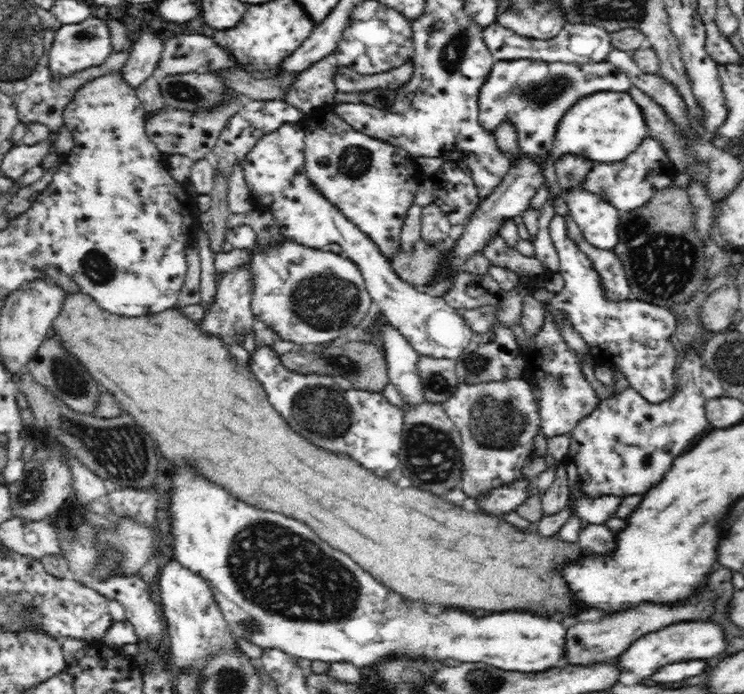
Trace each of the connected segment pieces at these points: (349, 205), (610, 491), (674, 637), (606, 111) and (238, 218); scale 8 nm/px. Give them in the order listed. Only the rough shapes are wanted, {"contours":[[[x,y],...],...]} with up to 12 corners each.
{"contours":[[[333,109],[305,173],[387,259],[420,179],[407,150]],[[698,312],[672,400],[628,387],[578,421],[578,498],[644,494],[710,428]],[[718,622],[670,624],[620,658],[648,678],[660,664],[708,660],[728,648]],[[594,94],[560,122],[551,162],[626,158],[646,136],[629,94]],[[218,173],[210,195],[199,195],[200,225],[212,255],[223,252],[229,228],[247,214],[231,213],[228,180]]]}

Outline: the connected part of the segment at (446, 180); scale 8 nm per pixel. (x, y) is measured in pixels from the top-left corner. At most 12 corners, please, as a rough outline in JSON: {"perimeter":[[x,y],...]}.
{"perimeter":[[444,161],[434,172],[433,204],[451,225],[480,206],[468,166]]}

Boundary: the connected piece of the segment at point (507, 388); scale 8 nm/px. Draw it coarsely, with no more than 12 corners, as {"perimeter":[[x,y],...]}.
{"perimeter":[[523,378],[459,383],[462,486],[480,500],[524,478],[541,428]]}

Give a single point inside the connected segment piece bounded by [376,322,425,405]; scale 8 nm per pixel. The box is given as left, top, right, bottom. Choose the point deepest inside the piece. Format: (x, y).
(401, 358)

